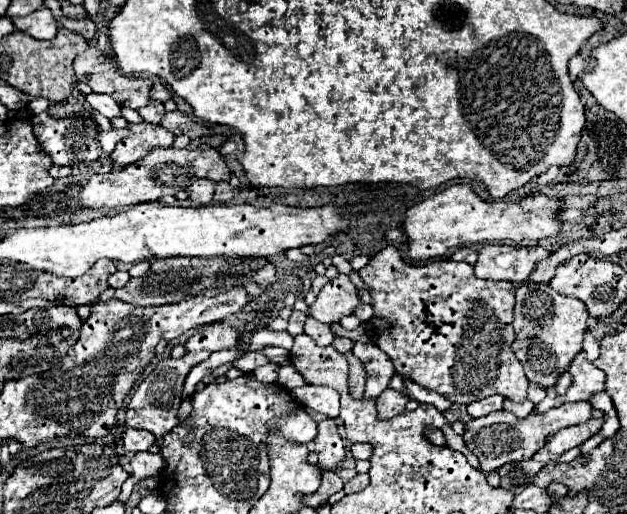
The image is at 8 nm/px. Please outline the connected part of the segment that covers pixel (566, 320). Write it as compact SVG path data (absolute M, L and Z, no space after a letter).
M521 284L515 290L517 302L515 302L515 318L513 318L513 328L515 328L515 342L511 344L517 360L523 364L527 380L531 384L537 384L545 390L551 390L557 384L557 378L571 366L573 358L581 352L583 346L583 336L587 330L587 318L589 312L583 306L581 300L573 296L563 296L555 290L551 290L549 284Z

